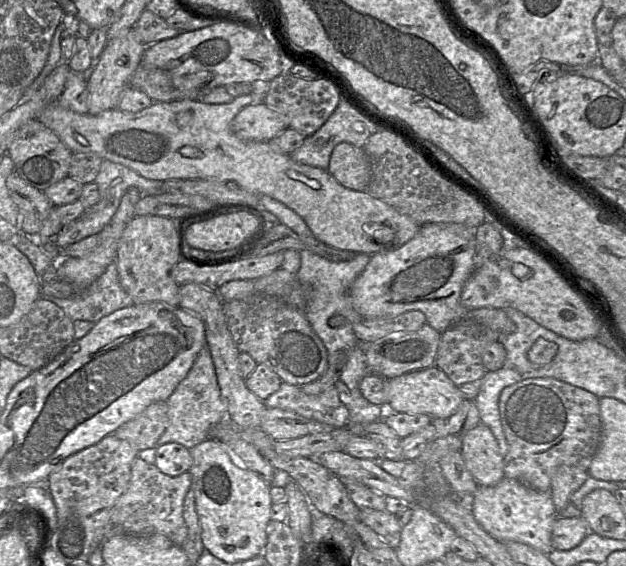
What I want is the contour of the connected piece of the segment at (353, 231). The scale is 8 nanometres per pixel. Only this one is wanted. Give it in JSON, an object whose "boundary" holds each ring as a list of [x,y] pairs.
{"boundary":[[[251,92],[248,95],[240,95],[229,103],[224,104],[207,104],[200,100],[184,99],[168,102],[153,102],[148,108],[139,112],[126,112],[121,111],[119,108],[109,109],[103,111],[97,115],[79,114],[62,107],[57,101],[48,104],[40,113],[38,119],[48,128],[50,128],[59,139],[71,150],[72,153],[84,152],[94,153],[100,156],[102,159],[107,159],[115,163],[122,164],[146,179],[167,181],[167,180],[190,180],[190,179],[202,179],[202,180],[218,180],[223,182],[234,182],[242,189],[269,196],[288,208],[296,212],[307,224],[314,237],[319,241],[338,249],[350,250],[359,253],[365,253],[373,255],[381,251],[389,251],[398,248],[411,240],[418,232],[421,225],[415,222],[407,215],[401,214],[392,206],[385,202],[373,197],[367,191],[355,191],[345,188],[339,184],[336,179],[325,169],[313,167],[294,161],[289,154],[274,150],[268,142],[265,141],[245,141],[237,137],[231,129],[231,122],[238,112],[248,105],[254,105],[264,103],[264,95],[256,92]]]}

